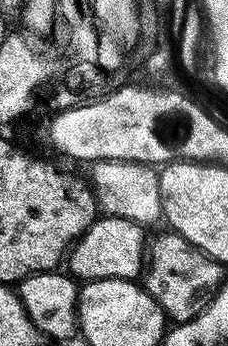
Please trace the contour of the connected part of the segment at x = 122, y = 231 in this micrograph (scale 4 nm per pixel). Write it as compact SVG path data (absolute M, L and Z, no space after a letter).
M99 216L97 221L84 231L79 241L70 246L68 254L68 273L70 277L79 282L99 281L100 279L120 279L121 281L134 281L141 278L148 256L148 233L141 224L132 219Z

